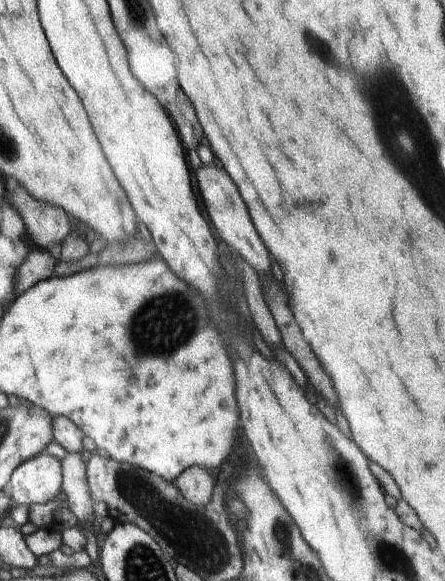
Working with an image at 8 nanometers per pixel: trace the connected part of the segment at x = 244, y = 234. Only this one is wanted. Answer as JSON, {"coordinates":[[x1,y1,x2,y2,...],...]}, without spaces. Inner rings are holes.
{"coordinates":[[202,164,196,173,196,183,198,183,198,191,200,191,200,197,204,201,204,207,206,207,206,213,210,217,210,221,214,224,216,233,228,244,229,248,236,251,255,271,258,275,266,275,270,273,270,267,272,267,272,261,270,261,270,253,266,251,262,239,258,237,256,233,256,227,254,223,250,221,250,215,248,215,248,209,246,209,246,203,242,201,236,185,232,183,230,175,216,167,216,165,204,165]]}

